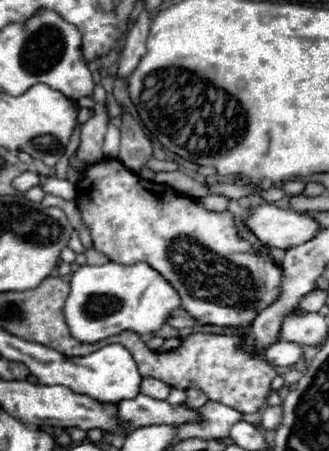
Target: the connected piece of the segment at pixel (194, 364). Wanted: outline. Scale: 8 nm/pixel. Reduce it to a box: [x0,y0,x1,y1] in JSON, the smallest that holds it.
[101,331,277,413]

